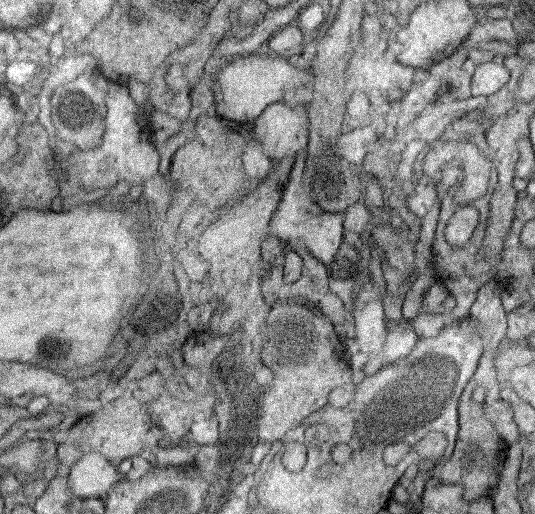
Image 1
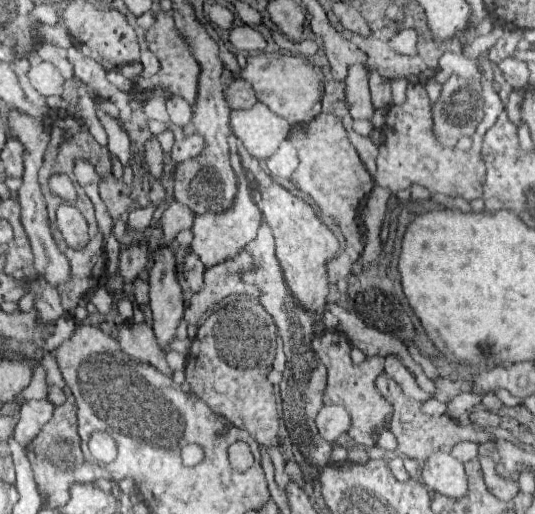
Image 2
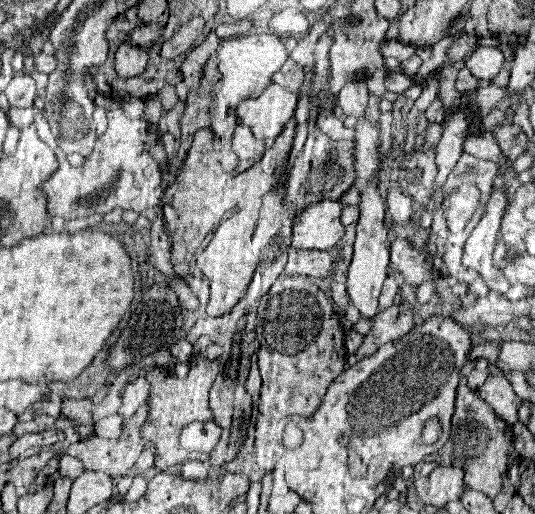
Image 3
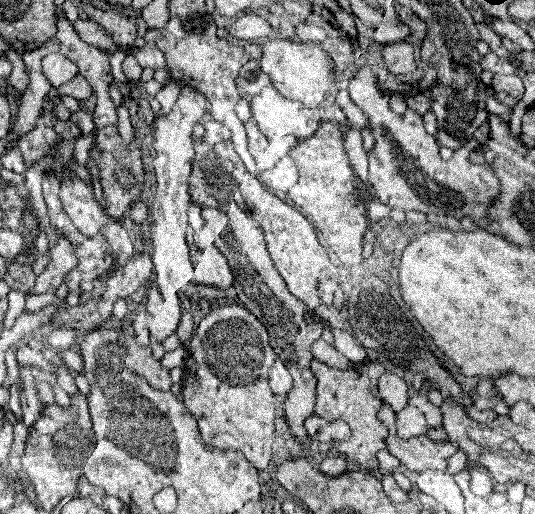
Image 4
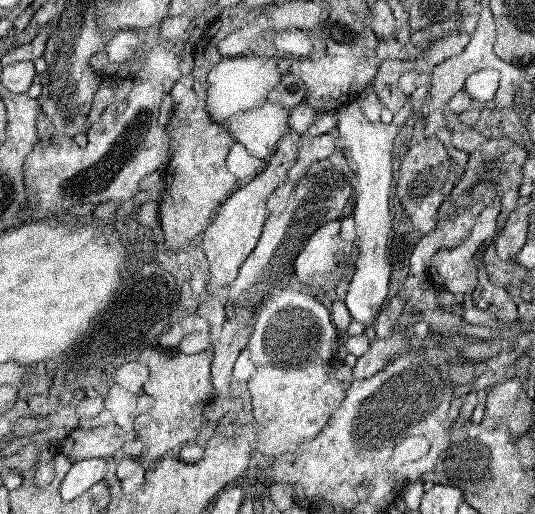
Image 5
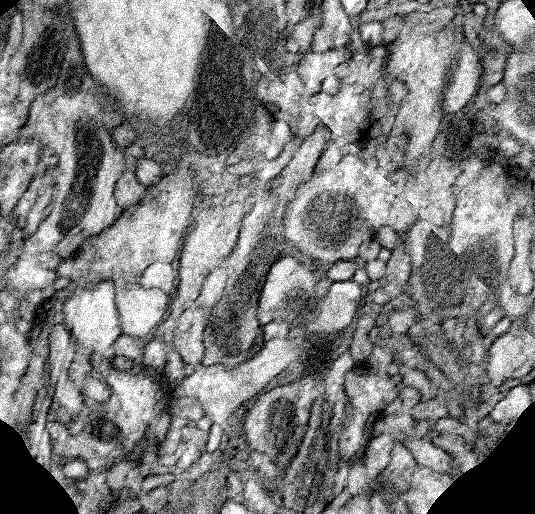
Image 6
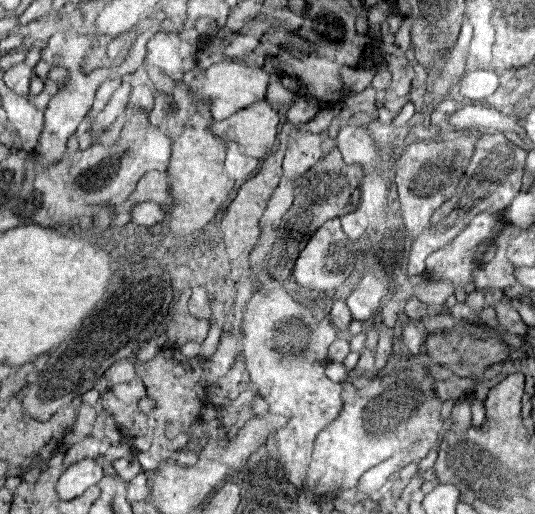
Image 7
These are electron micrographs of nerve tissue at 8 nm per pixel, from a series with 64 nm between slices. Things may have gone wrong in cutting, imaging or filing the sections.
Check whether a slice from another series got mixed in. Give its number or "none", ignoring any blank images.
none

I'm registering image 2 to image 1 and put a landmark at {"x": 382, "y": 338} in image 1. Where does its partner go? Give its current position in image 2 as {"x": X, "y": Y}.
{"x": 152, "y": 338}

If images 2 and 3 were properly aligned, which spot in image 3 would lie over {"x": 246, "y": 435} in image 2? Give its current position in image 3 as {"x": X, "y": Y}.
{"x": 287, "y": 417}

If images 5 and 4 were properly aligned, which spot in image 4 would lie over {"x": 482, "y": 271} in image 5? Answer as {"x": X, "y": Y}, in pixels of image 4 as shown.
{"x": 60, "y": 258}

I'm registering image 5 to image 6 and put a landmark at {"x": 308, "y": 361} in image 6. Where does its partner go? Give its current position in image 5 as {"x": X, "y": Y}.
{"x": 395, "y": 236}

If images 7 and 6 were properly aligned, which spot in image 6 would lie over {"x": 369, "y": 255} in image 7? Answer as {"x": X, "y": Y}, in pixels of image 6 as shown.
{"x": 309, "y": 329}

